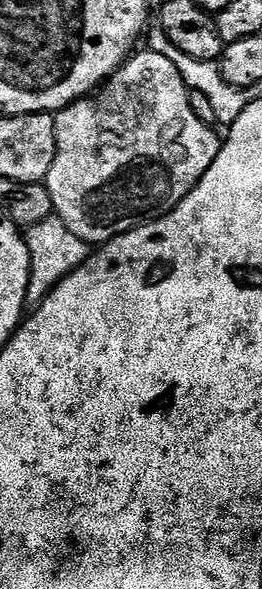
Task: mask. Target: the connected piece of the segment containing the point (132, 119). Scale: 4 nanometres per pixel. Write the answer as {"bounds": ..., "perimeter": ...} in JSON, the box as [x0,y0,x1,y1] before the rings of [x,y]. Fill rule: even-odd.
{"bounds":[43,48,222,244],"perimeter":[[[152,48],[144,49],[138,49],[96,92],[77,99],[65,109],[56,111],[55,114],[57,119],[55,124],[55,148],[57,149],[55,164],[51,164],[51,172],[43,184],[51,192],[56,217],[61,218],[63,224],[67,224],[67,228],[71,228],[71,232],[75,232],[75,236],[79,236],[90,244],[110,242],[112,238],[117,238],[120,234],[126,234],[140,226],[146,226],[156,218],[164,218],[196,188],[199,180],[207,172],[207,168],[211,168],[211,164],[215,164],[215,156],[219,156],[221,151],[222,139],[219,134],[217,138],[218,131],[212,126],[203,124],[203,120],[199,120],[199,116],[195,116],[195,112],[191,112],[190,89],[185,85],[179,68],[175,68],[175,64],[171,64],[171,60],[167,60],[167,56],[155,52]]]}

